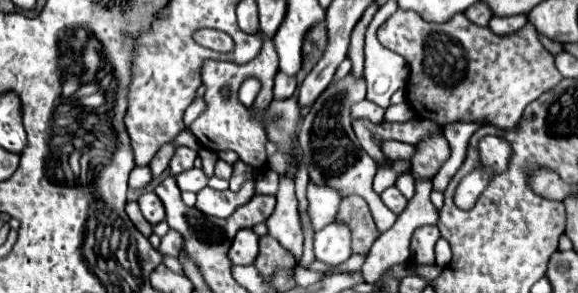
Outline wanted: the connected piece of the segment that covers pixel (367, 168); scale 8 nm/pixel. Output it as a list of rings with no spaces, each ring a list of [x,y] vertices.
[[[345,76],[335,86],[327,88],[317,102],[311,106],[311,112],[305,116],[305,120],[299,126],[299,144],[303,150],[303,158],[309,166],[309,178],[311,182],[317,182],[321,186],[333,186],[333,190],[341,190],[341,194],[357,194],[361,196],[375,218],[375,224],[381,232],[389,230],[397,214],[393,214],[379,198],[377,192],[373,192],[371,182],[377,172],[377,164],[365,150],[361,150],[361,144],[357,142],[353,128],[351,128],[351,104],[365,98],[365,80],[355,80],[353,76]]]

